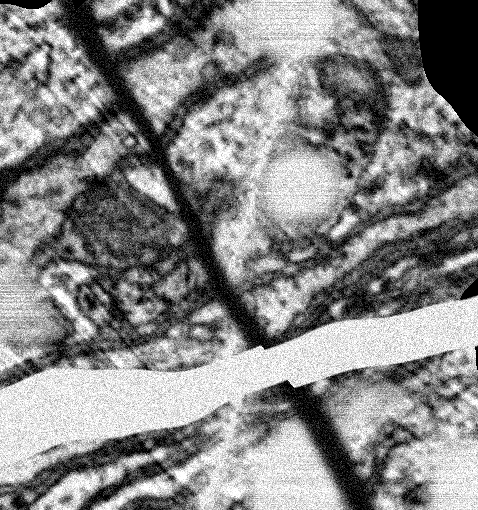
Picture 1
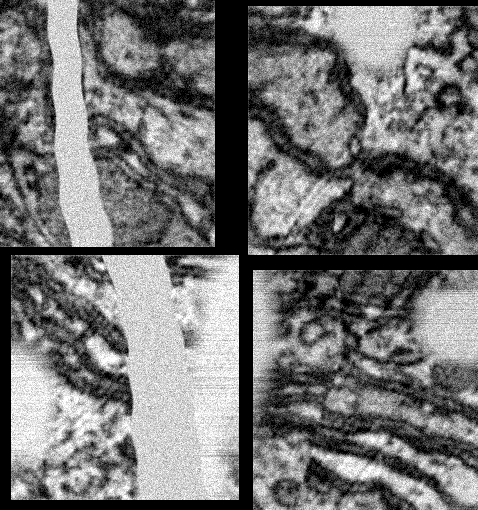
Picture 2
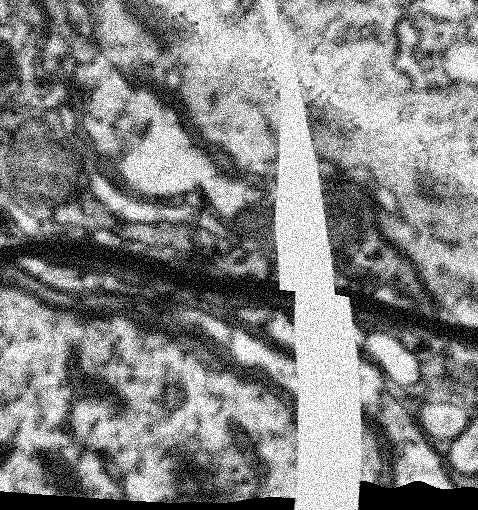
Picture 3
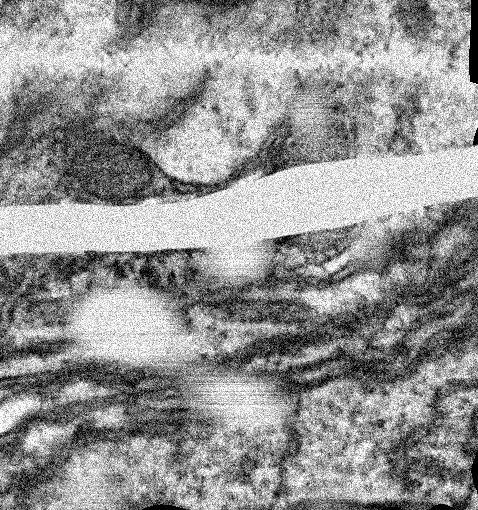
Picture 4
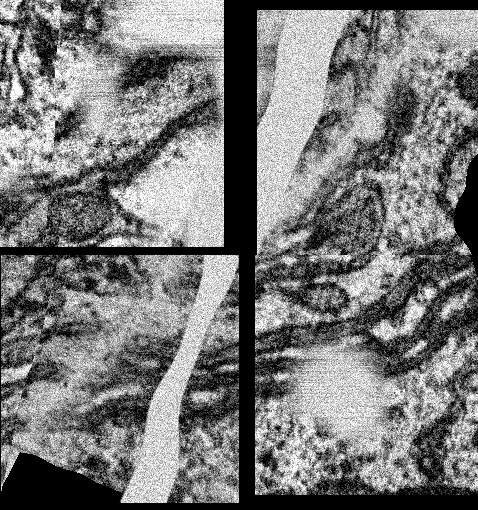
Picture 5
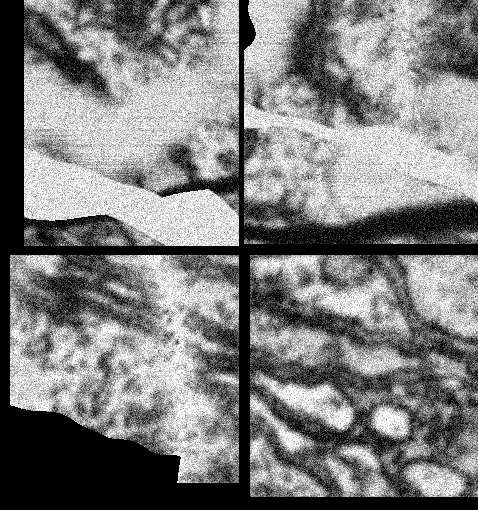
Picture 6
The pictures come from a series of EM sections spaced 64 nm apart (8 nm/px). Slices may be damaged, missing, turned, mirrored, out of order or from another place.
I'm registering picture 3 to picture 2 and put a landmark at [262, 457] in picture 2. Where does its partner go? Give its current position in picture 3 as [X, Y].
[155, 356]

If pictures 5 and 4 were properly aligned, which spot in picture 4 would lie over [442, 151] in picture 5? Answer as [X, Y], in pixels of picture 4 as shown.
[412, 87]

